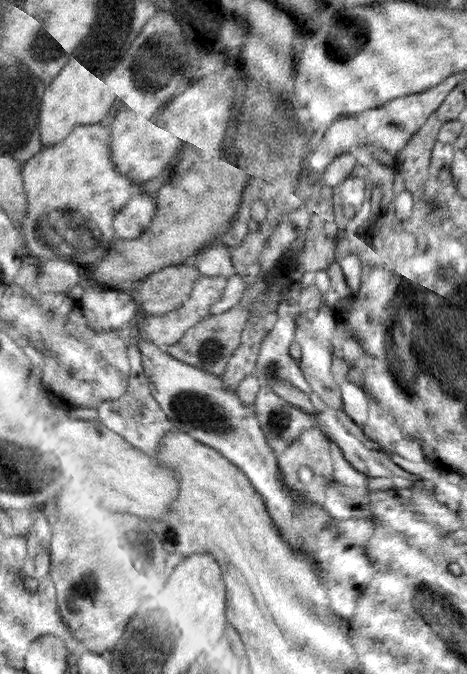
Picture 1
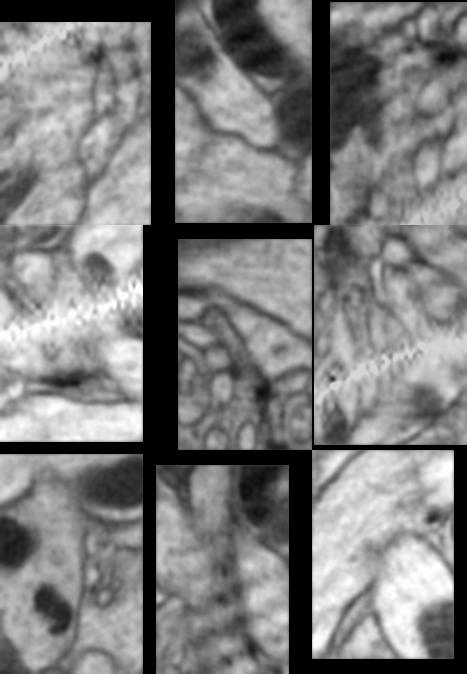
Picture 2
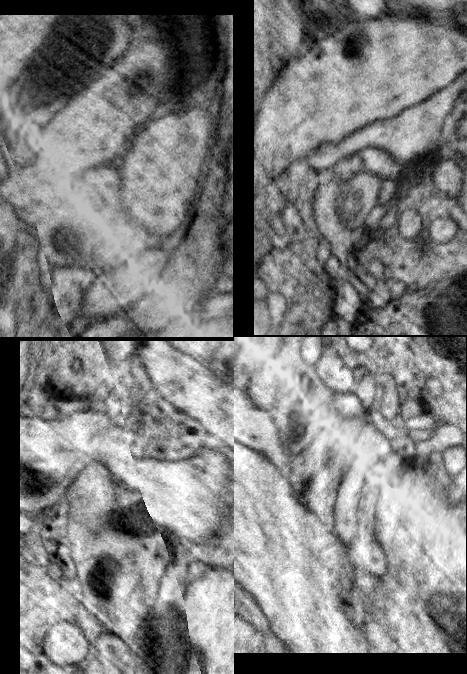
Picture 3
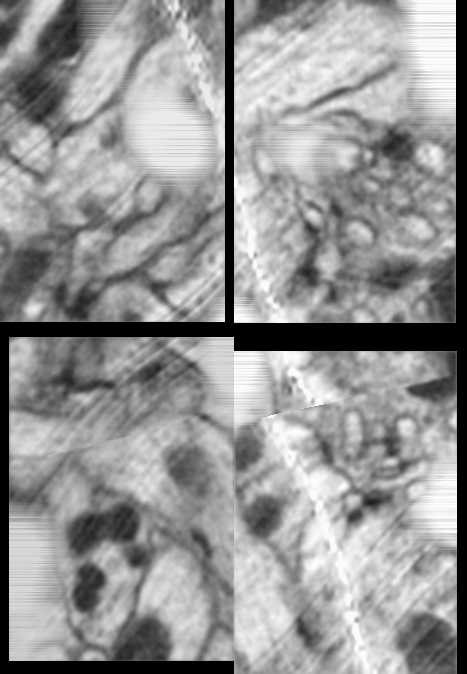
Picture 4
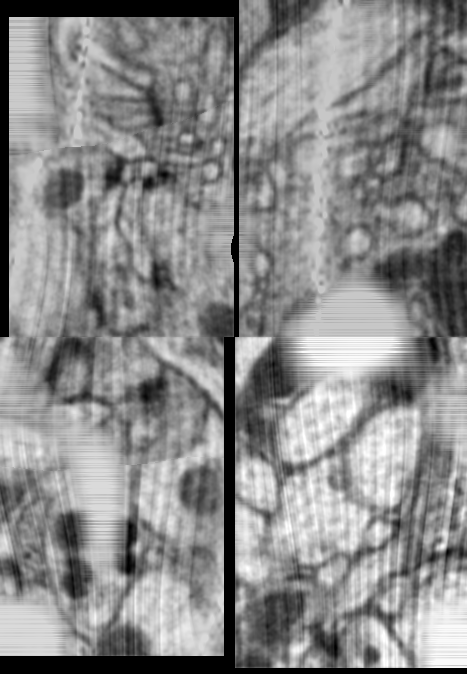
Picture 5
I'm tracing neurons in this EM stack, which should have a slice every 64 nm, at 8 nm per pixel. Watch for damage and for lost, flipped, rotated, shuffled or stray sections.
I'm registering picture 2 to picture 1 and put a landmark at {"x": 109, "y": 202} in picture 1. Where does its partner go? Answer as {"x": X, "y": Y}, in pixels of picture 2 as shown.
{"x": 182, "y": 202}

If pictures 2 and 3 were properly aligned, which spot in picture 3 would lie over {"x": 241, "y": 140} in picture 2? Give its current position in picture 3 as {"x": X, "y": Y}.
{"x": 89, "y": 171}

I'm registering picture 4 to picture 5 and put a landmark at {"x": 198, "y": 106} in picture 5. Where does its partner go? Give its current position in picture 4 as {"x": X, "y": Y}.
{"x": 368, "y": 435}

